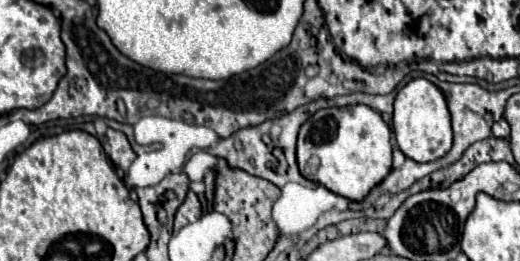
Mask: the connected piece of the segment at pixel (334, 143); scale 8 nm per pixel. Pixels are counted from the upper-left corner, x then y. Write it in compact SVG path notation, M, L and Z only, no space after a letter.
M362 103L320 109L300 127L298 167L306 179L352 201L362 201L392 169L390 127L378 111Z

